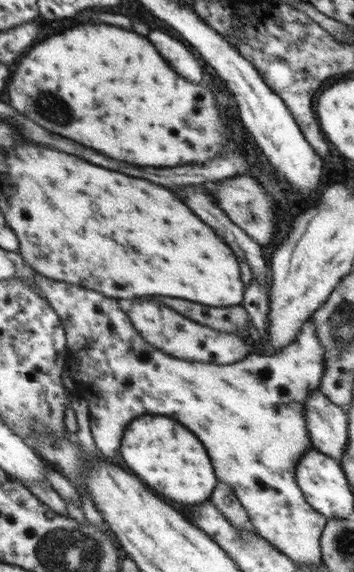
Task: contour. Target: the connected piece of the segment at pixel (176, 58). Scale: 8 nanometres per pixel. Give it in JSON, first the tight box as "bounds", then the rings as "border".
{"bounds":[149,30,203,82],"border":[[[153,30],[149,38],[151,42],[155,42],[155,46],[159,46],[159,50],[163,50],[163,54],[167,54],[167,58],[171,58],[171,66],[175,66],[175,70],[179,70],[183,78],[189,78],[191,82],[201,82],[203,70],[197,62],[197,56],[193,56],[179,40],[159,30]]]}

